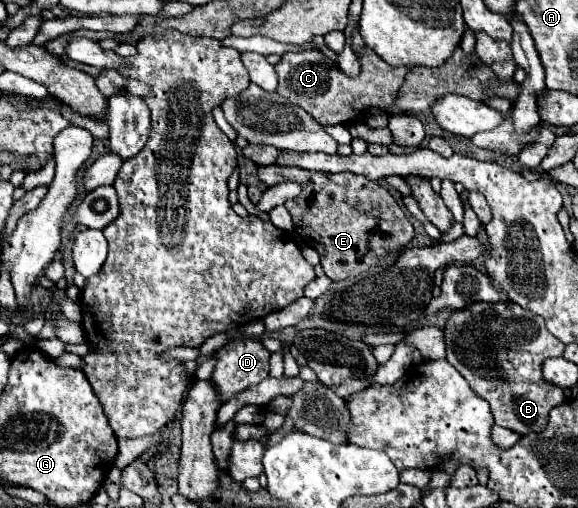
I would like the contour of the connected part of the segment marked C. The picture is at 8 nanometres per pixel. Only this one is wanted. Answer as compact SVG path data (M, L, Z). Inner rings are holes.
M367 46L357 52L357 60L361 64L361 72L351 78L343 70L337 68L337 64L327 58L323 52L287 52L281 56L281 62L275 66L279 74L279 88L277 92L287 98L289 102L305 108L313 118L319 120L321 126L335 126L335 124L351 124L359 122L363 114L369 108L377 108L387 112L389 116L405 114L403 110L395 108L395 98L399 94L399 88L409 72L407 66L393 68L387 62L379 60L375 52L371 52Z

